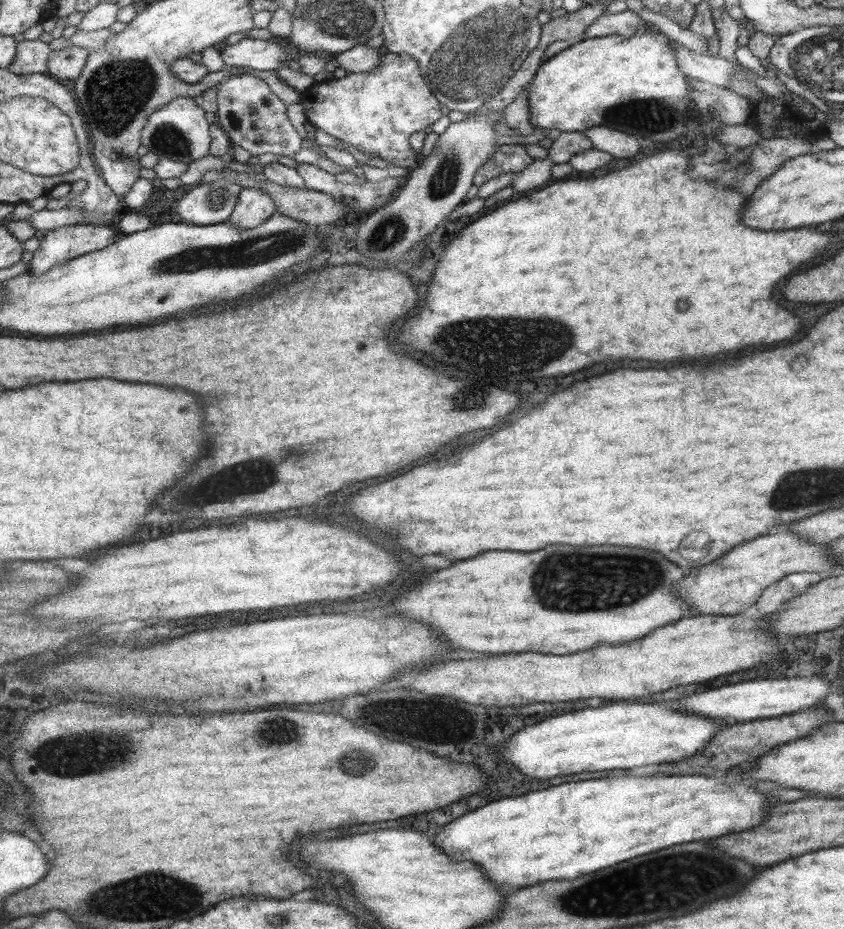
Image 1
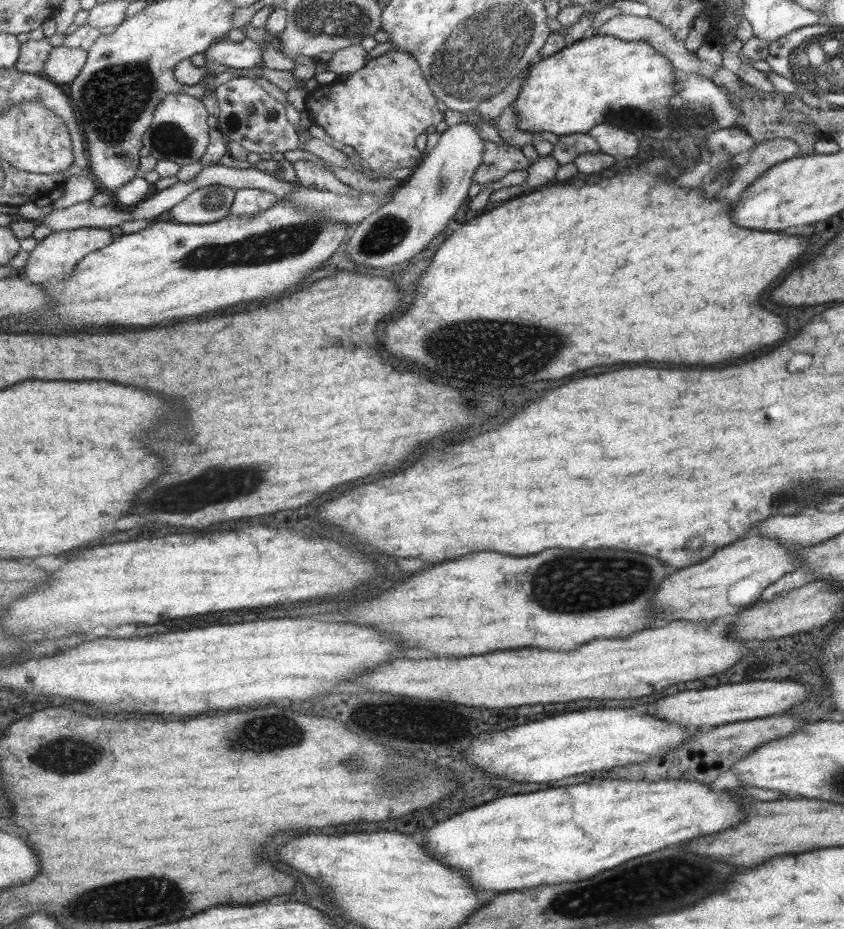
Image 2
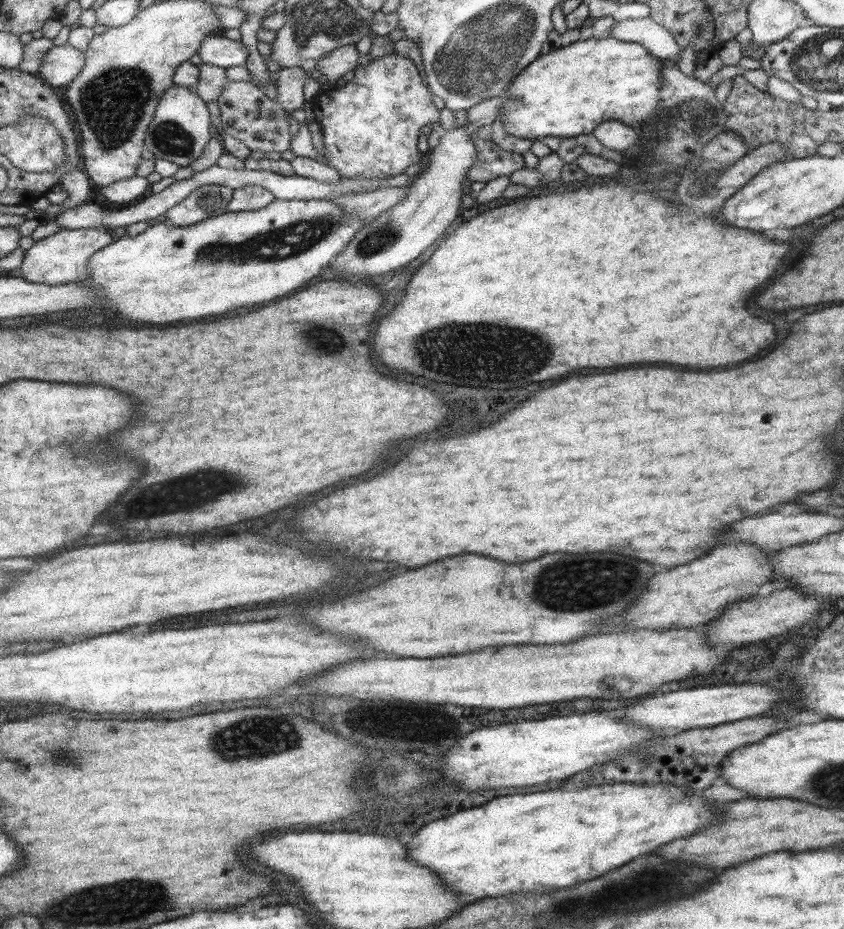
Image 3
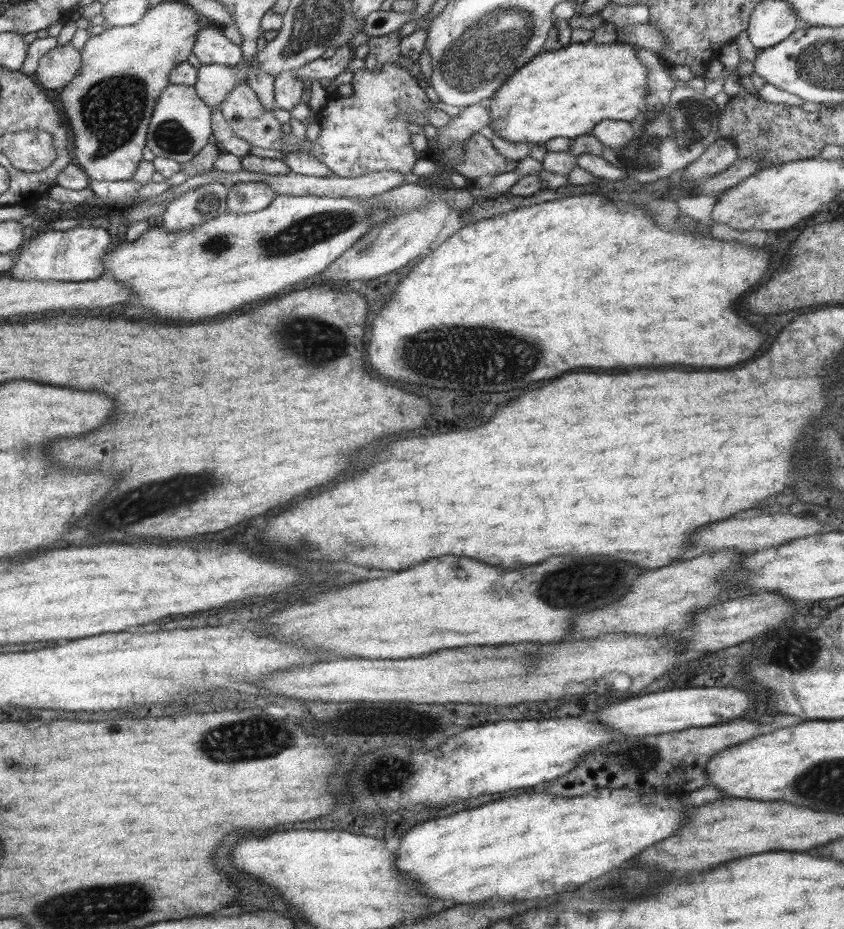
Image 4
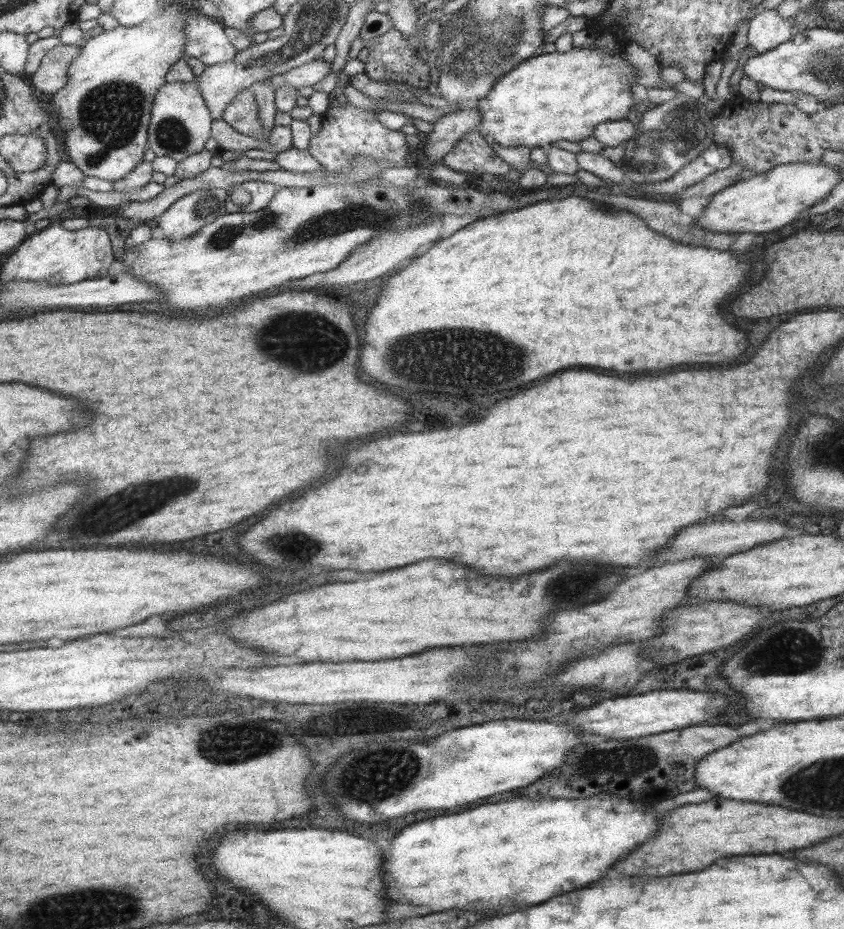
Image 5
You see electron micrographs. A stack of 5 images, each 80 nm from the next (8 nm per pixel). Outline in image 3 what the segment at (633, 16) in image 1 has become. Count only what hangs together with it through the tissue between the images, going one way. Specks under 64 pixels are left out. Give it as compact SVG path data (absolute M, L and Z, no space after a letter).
M649 16L614 22L610 28L610 36L615 40L640 44L651 57L661 62L671 60L676 63L681 56L681 50L678 49L669 31L653 22Z

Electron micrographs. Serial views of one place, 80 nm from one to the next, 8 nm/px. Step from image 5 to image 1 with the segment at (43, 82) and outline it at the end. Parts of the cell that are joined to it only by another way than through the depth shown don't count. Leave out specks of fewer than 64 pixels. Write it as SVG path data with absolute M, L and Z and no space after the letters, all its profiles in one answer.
M70 46L69 48L53 51L47 74L56 77L58 80L67 78L67 80L76 81L82 76L90 53L82 46Z

